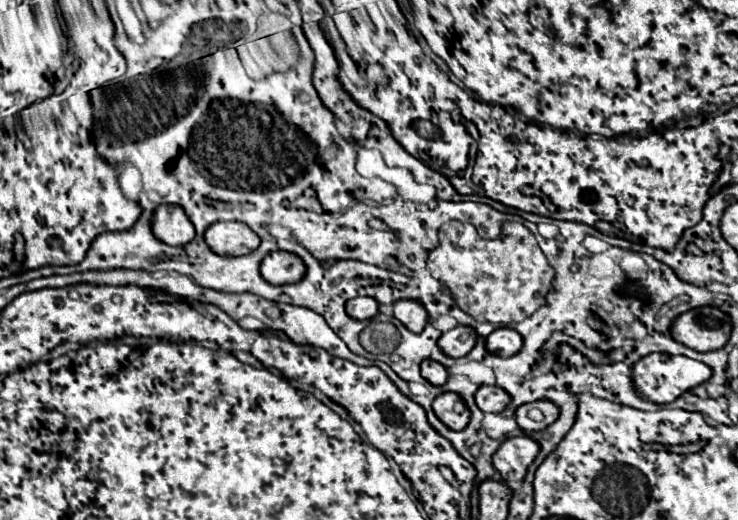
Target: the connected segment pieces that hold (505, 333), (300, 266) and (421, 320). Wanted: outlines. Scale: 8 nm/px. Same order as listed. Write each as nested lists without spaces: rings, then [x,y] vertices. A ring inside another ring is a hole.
[[[498,327],[486,337],[486,349],[498,357],[512,357],[520,351],[522,337],[510,327]]]
[[[274,251],[264,257],[260,263],[260,275],[272,283],[272,285],[286,285],[286,283],[298,283],[306,273],[304,263],[286,251]]]
[[[396,301],[394,303],[394,317],[412,333],[420,333],[428,323],[428,315],[422,303],[418,301]]]

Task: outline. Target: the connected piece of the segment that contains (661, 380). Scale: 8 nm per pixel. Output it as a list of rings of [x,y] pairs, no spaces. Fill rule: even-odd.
[[[650,353],[646,357],[642,357],[640,361],[636,361],[632,365],[632,383],[634,383],[634,391],[644,399],[644,401],[652,401],[658,405],[666,405],[670,401],[674,401],[676,397],[680,397],[682,393],[686,393],[688,389],[708,381],[712,375],[710,367],[694,361],[690,357],[684,355],[666,355],[666,353]]]

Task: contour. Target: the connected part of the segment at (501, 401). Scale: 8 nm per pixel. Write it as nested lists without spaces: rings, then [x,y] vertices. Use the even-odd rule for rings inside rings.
[[[492,385],[492,387],[480,387],[476,391],[474,401],[484,413],[500,413],[510,403],[510,395],[504,389]]]

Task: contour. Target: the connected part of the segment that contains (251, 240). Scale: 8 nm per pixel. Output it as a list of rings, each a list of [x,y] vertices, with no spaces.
[[[238,221],[212,223],[204,231],[204,241],[216,255],[230,255],[230,257],[246,255],[260,245],[258,235],[250,231],[248,225]]]

